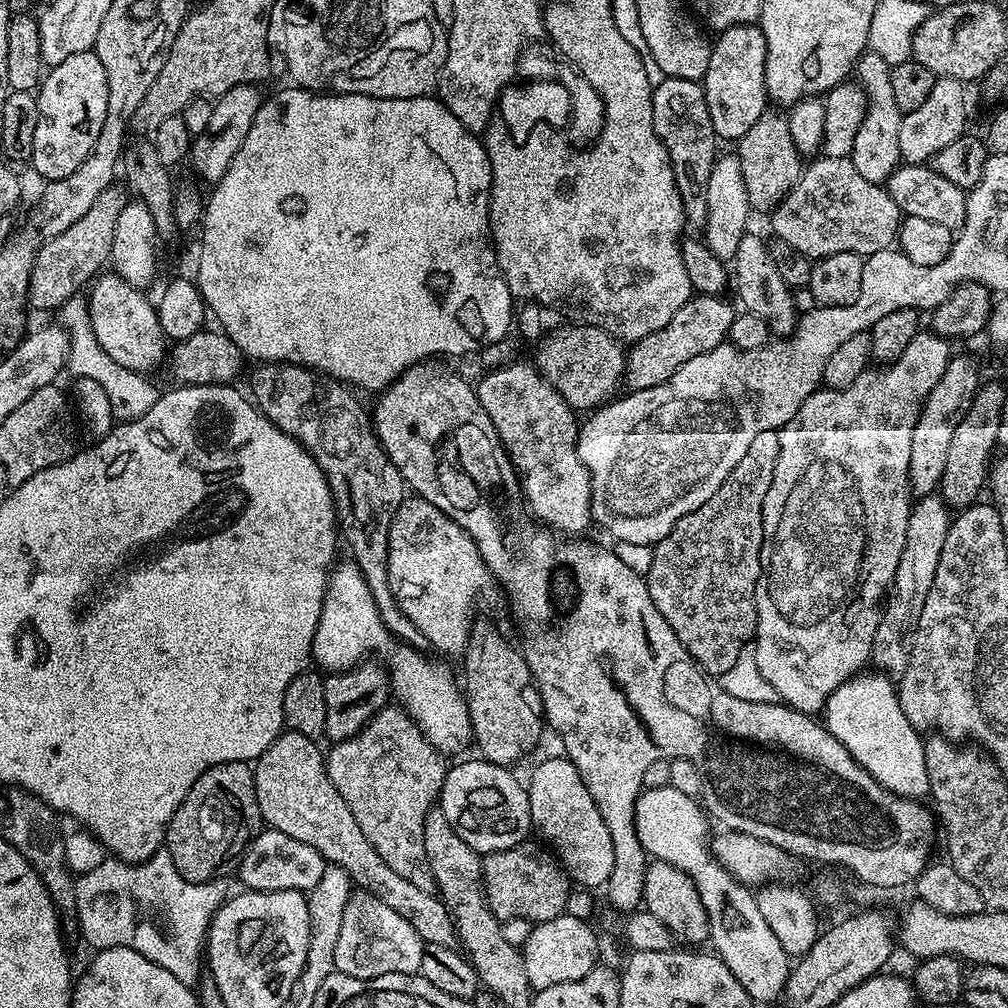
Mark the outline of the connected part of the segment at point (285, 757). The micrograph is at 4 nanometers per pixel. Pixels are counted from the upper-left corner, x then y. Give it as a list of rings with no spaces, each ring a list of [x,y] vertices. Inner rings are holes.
[[[285,730],[254,761],[252,777],[261,821],[268,828],[306,842],[306,846],[314,846],[329,865],[345,868],[357,889],[373,892],[379,900],[398,910],[415,926],[425,944],[453,947],[458,937],[456,922],[448,907],[435,891],[427,892],[427,887],[402,878],[402,874],[394,874],[394,870],[382,862],[378,850],[370,846],[366,834],[362,834],[362,826],[358,826],[354,814],[350,814],[350,806],[342,802],[342,794],[334,788],[334,782],[328,777],[325,753],[322,748],[320,752],[316,744],[319,743],[311,736]]]

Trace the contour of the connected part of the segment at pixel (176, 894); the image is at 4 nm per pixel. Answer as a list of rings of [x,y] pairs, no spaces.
[[[166,850],[155,852],[149,860],[143,860],[140,864],[105,858],[102,866],[94,866],[94,870],[81,872],[75,877],[74,916],[75,919],[80,919],[80,932],[92,950],[114,946],[138,950],[142,958],[150,958],[150,962],[170,970],[170,974],[174,974],[178,982],[196,986],[202,980],[200,963],[203,960],[205,963],[206,960],[206,939],[212,925],[212,916],[230,896],[228,882],[227,879],[217,878],[195,884],[182,878],[182,874],[178,874],[178,866],[174,866],[174,858],[170,858]]]

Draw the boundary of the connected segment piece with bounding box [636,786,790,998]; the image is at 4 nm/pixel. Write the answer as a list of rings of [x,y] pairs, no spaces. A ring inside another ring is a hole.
[[[671,786],[665,787],[665,788],[650,788],[647,789],[640,794],[640,799],[636,802],[636,829],[638,830],[638,838],[642,842],[642,846],[644,849],[648,851],[649,857],[651,857],[652,860],[661,860],[662,862],[670,862],[674,866],[678,866],[680,870],[685,872],[685,874],[688,875],[688,877],[691,878],[691,880],[694,882],[694,886],[698,890],[700,897],[702,898],[702,904],[706,906],[706,912],[708,914],[708,927],[710,929],[710,944],[713,944],[715,955],[719,956],[721,962],[727,966],[727,968],[730,970],[730,974],[734,974],[734,978],[738,978],[738,982],[742,982],[743,984],[747,985],[749,983],[750,978],[747,976],[746,973],[744,973],[744,968],[740,964],[736,964],[735,956],[736,951],[739,950],[739,948],[748,948],[751,946],[752,943],[756,940],[756,928],[761,932],[761,936],[767,943],[769,944],[756,944],[753,946],[752,949],[748,952],[748,972],[750,975],[753,976],[756,980],[768,980],[764,984],[764,992],[768,996],[776,996],[776,998],[783,997],[784,995],[784,987],[786,986],[786,982],[788,981],[788,973],[790,971],[790,964],[789,964],[789,957],[786,954],[786,950],[782,950],[781,948],[775,948],[773,946],[776,945],[778,942],[778,937],[774,935],[774,933],[770,930],[770,925],[764,919],[762,918],[761,912],[758,910],[758,902],[756,901],[756,892],[753,891],[749,885],[742,883],[740,880],[736,880],[729,874],[729,872],[726,871],[722,867],[719,862],[716,861],[716,857],[712,854],[712,849],[710,847],[710,831],[708,832],[708,820],[709,817],[706,815],[704,817],[704,812],[702,809],[700,809],[700,803],[701,801],[697,799],[695,796],[687,796],[686,794],[682,794],[682,790],[674,790]]]

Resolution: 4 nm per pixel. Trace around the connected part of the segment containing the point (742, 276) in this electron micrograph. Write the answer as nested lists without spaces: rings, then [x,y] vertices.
[[[746,234],[738,242],[738,250],[734,257],[736,272],[734,268],[734,288],[740,295],[743,311],[758,314],[768,323],[769,333],[783,338],[791,336],[796,328],[798,311],[793,300],[793,289],[788,287],[788,283],[778,274],[778,266],[774,266],[774,258],[770,254],[766,240],[760,236]]]

